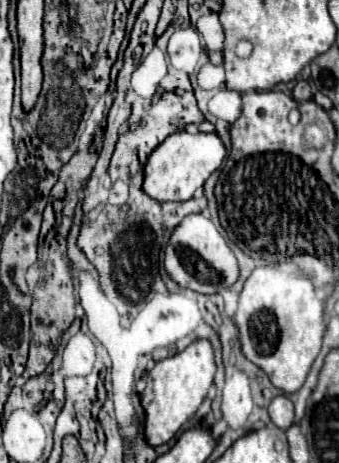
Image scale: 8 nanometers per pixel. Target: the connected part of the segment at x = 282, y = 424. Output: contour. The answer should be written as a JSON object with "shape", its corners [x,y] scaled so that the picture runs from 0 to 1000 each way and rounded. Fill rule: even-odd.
{"shape":[[[823,855],[794,873],[794,903],[829,929],[853,929],[864,916],[864,868],[847,855]]]}

